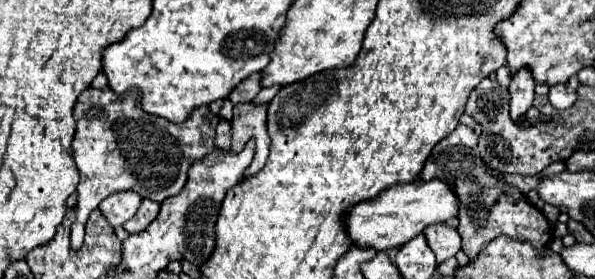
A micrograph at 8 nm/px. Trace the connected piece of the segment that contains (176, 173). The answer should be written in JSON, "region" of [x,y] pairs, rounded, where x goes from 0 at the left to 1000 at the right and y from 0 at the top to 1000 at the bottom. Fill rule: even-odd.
{"region":[[[182,308],[171,323],[145,315],[124,380],[124,423],[128,487],[121,530],[134,609],[128,789],[118,846],[124,896],[138,882],[148,767],[188,688],[225,681],[259,724],[296,703],[313,659],[316,602],[360,538],[360,480],[370,437],[363,409],[343,394],[343,416],[329,444],[323,430],[292,444],[269,416],[245,409],[235,380],[232,323],[195,337]]]}

